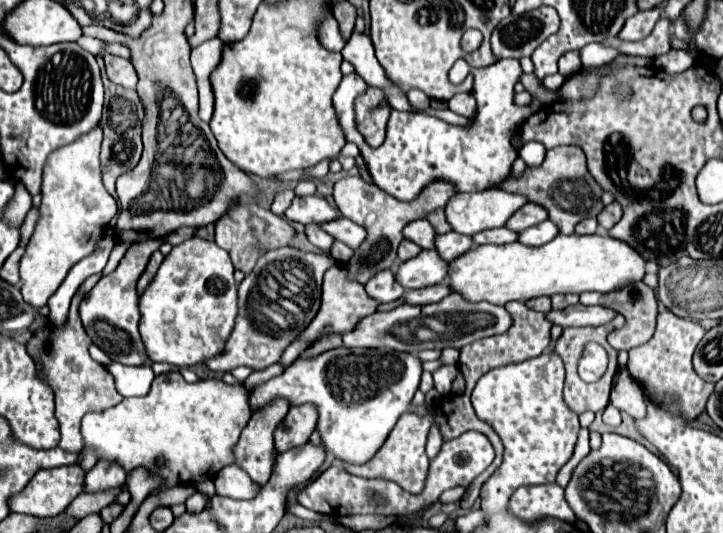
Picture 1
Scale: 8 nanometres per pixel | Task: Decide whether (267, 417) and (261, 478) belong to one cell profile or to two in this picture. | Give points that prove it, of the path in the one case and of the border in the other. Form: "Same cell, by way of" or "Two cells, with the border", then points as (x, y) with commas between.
Same cell, by way of (264, 448)

